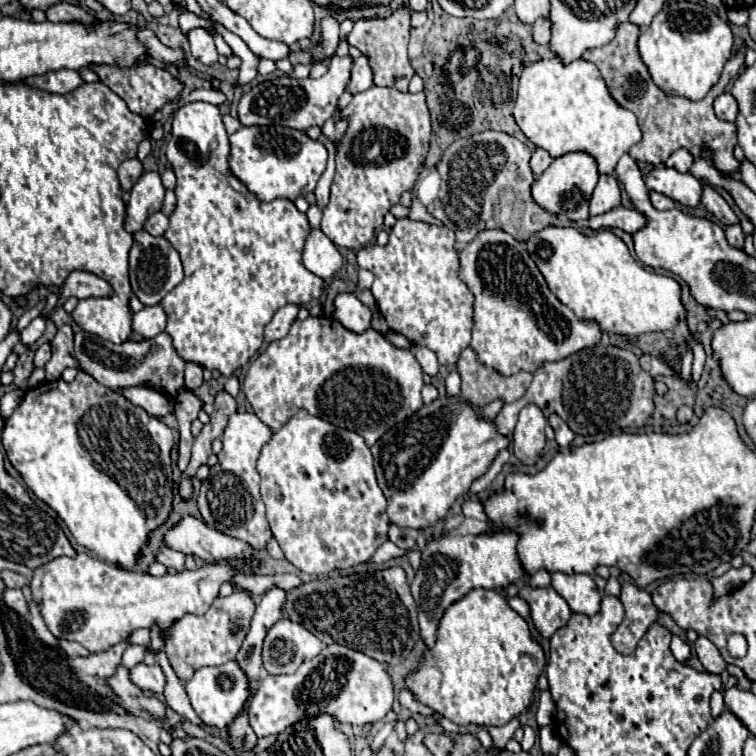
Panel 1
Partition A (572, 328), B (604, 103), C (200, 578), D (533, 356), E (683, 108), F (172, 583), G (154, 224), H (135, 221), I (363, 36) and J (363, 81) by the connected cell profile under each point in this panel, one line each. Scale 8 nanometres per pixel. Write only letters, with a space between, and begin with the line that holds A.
A D
B
C F
E
G
H
I
J

